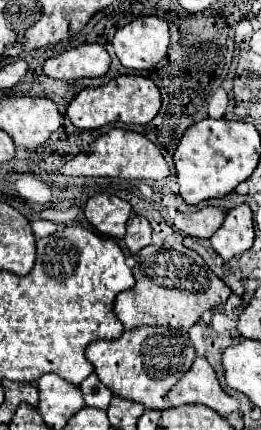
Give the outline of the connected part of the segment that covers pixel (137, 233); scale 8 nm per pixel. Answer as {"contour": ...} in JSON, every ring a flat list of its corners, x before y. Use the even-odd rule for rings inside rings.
{"contour":[[132,216,126,224,126,236,124,242,130,250,130,254,138,254,144,246,150,244,152,228,144,216]]}

